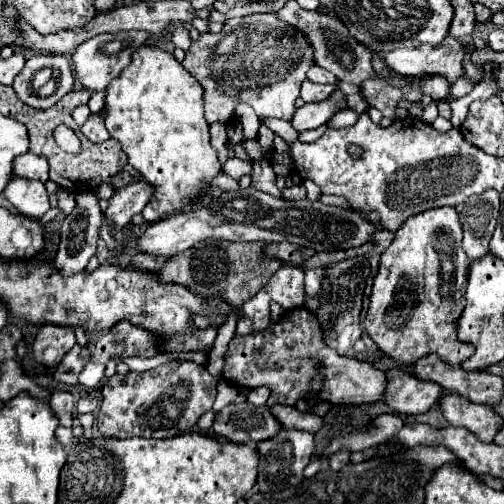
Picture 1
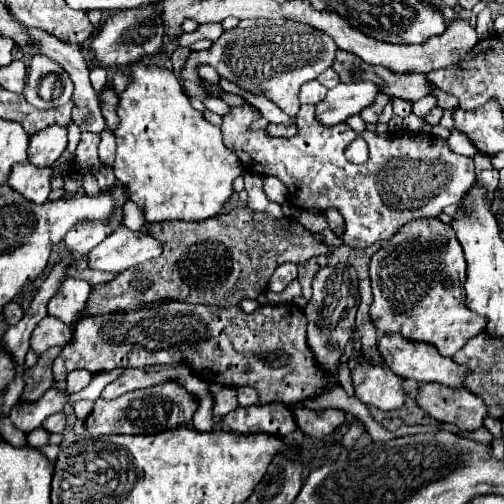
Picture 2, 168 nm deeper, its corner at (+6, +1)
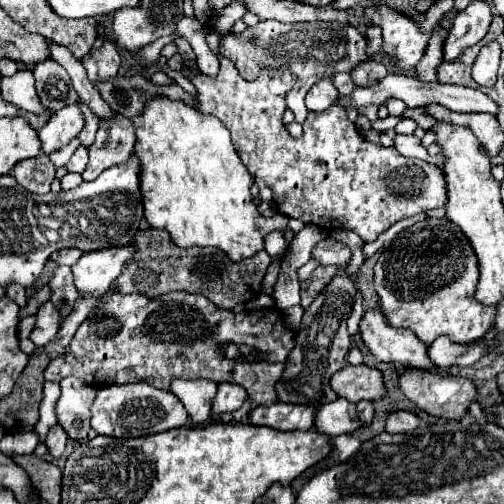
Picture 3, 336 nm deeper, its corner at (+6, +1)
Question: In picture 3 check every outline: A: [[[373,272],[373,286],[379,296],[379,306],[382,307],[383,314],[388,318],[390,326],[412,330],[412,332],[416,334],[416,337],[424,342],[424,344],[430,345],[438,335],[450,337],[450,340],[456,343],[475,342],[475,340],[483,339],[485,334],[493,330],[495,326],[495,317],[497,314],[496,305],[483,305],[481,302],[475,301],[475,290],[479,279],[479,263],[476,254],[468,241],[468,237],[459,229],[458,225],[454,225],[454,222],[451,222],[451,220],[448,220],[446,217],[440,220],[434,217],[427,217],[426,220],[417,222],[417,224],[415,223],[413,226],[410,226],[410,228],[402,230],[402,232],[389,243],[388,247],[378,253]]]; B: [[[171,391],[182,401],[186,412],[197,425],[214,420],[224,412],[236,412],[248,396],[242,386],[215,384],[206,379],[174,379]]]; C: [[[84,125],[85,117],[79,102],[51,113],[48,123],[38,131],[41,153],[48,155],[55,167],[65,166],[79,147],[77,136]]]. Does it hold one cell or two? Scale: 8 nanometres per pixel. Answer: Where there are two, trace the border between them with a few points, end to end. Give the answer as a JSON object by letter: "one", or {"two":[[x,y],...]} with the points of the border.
{"A":"one","B":{"two":[[218,384],[210,402],[210,419]]},"C":{"two":[[77,137],[74,137],[48,155]]}}

